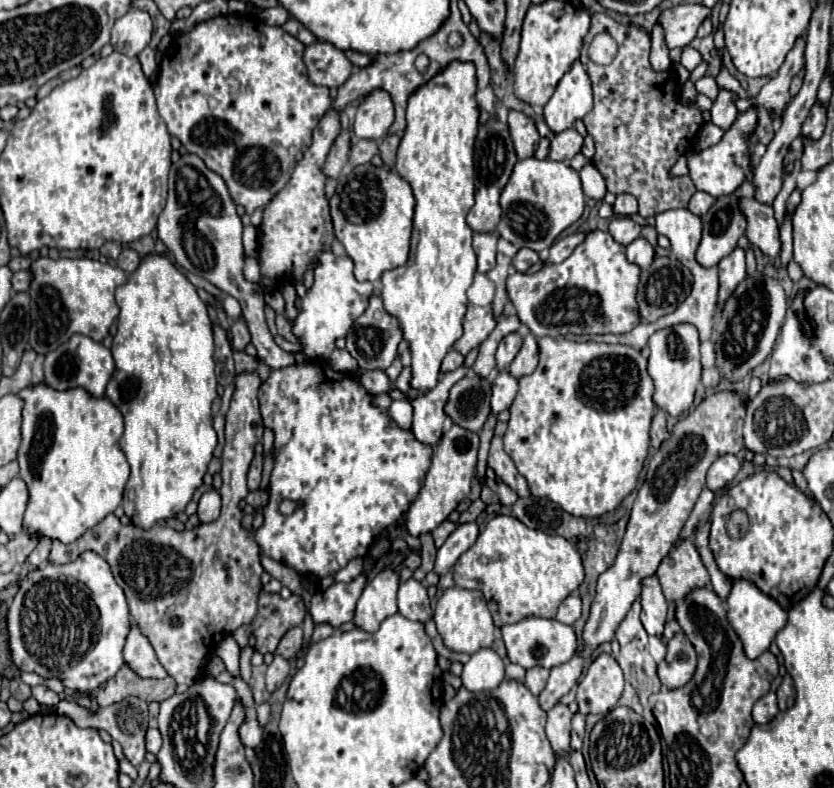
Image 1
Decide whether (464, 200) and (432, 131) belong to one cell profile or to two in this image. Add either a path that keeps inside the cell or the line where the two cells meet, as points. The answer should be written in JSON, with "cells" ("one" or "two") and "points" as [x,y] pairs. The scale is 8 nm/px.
{"cells":"one","points":[[467,193],[460,178],[452,140],[439,125]]}

